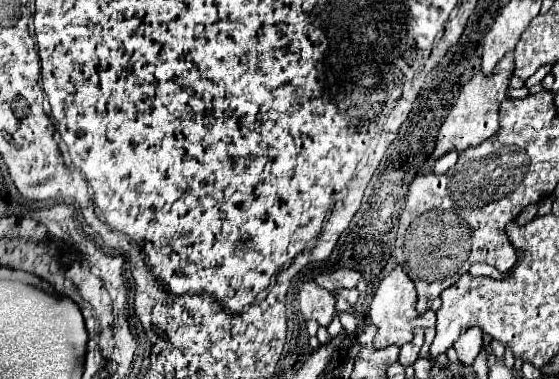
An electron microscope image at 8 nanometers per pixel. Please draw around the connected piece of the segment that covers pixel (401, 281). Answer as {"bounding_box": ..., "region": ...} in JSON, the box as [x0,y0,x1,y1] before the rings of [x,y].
{"bounding_box":[370,265,436,349],"region":[[[398,265],[390,275],[386,275],[380,281],[380,285],[374,293],[372,305],[370,305],[370,319],[378,327],[378,333],[374,337],[374,347],[378,347],[378,349],[388,347],[388,345],[402,347],[404,343],[408,343],[412,339],[412,329],[414,327],[418,327],[418,325],[425,329],[435,327],[436,312],[429,310],[423,315],[416,313],[416,287],[414,287],[414,281]]]}

